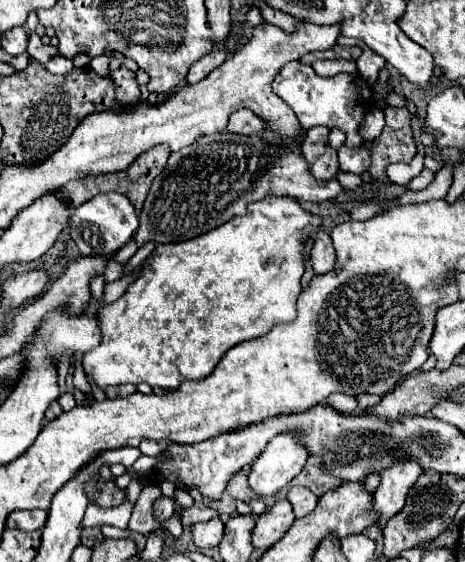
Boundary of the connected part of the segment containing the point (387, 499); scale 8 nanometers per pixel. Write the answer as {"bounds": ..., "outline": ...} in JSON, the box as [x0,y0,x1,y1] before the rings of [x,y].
{"bounds":[374,461,422,529],"outline":[[[406,461],[398,463],[392,469],[386,469],[380,477],[380,485],[374,493],[374,509],[378,511],[378,521],[376,525],[384,529],[390,517],[394,517],[402,507],[408,489],[412,483],[420,477],[422,467],[416,461]]]}

